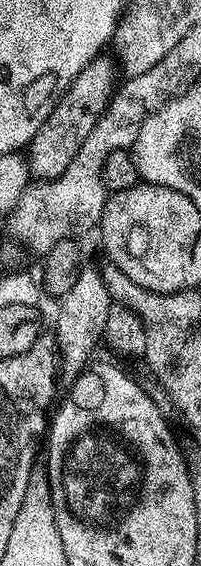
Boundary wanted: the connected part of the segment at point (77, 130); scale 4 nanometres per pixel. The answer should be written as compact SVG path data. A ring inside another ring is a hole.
M107 54L96 56L89 62L89 66L85 66L85 70L81 70L81 74L77 74L77 78L73 78L67 93L55 101L49 118L45 118L41 130L37 130L37 134L31 139L25 152L25 159L29 165L30 175L36 181L55 180L65 172L99 116L106 110L117 88L117 81L115 82L117 68L112 57L108 56Z

